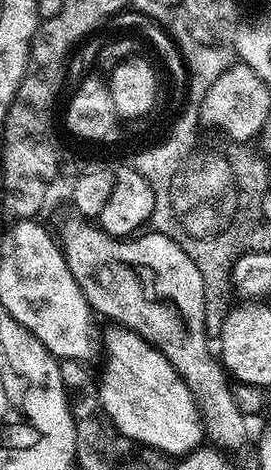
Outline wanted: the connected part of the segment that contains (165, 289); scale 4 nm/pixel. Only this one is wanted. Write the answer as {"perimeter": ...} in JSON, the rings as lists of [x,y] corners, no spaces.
{"perimeter":[[[82,217],[74,218],[67,219],[60,225],[57,242],[63,249],[63,256],[77,285],[91,302],[92,312],[100,316],[103,314],[105,318],[111,319],[107,321],[112,324],[134,331],[167,358],[169,365],[173,365],[173,369],[177,369],[177,373],[185,381],[189,393],[193,393],[203,421],[203,434],[214,446],[220,449],[241,446],[247,437],[249,419],[237,409],[229,376],[207,338],[205,285],[201,271],[197,269],[197,265],[193,265],[189,253],[185,253],[185,249],[181,249],[177,241],[158,233],[139,233],[134,237],[114,239],[94,222]]]}

